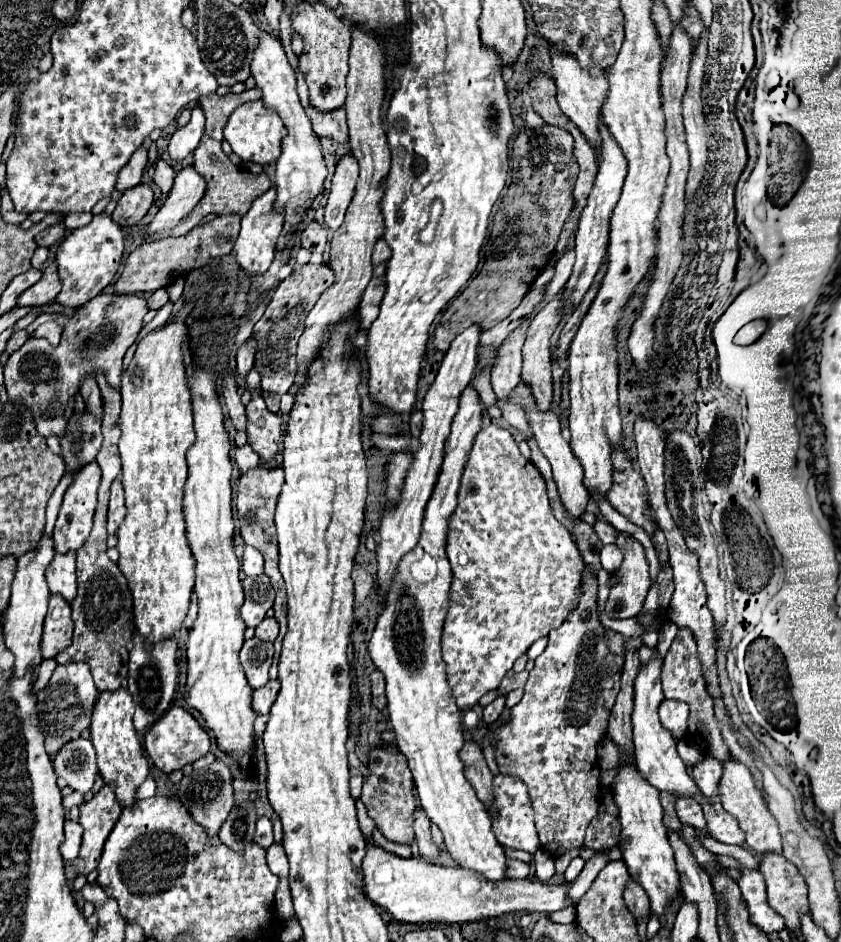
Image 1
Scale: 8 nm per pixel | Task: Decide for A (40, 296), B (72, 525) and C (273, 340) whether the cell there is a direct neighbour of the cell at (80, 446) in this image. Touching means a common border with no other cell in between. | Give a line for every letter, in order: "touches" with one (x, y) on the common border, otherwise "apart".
A: apart
B: touches (86, 464)
C: apart

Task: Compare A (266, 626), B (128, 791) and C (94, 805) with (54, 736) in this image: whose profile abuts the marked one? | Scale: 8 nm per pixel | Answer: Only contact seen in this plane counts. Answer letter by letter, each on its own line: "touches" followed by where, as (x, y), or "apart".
A: apart
B: touches (92, 710)
C: apart

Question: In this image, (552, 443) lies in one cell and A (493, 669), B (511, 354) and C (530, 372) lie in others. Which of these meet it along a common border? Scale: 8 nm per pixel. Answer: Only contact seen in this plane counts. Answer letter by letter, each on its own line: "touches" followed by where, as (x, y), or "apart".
A: touches (537, 470)
B: touches (511, 390)
C: touches (534, 396)

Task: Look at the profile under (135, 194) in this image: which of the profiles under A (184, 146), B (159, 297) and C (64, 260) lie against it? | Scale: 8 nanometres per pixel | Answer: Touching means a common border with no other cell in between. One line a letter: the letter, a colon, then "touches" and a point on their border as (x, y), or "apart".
A: apart
B: apart
C: touches (116, 223)

